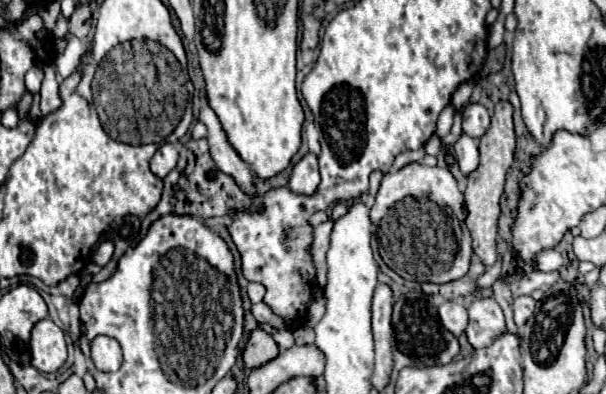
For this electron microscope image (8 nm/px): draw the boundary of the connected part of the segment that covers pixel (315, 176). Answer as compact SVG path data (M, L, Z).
M309 153L293 167L289 189L297 195L313 195L317 191L319 183L321 183L319 163L317 163L317 157L313 153Z

